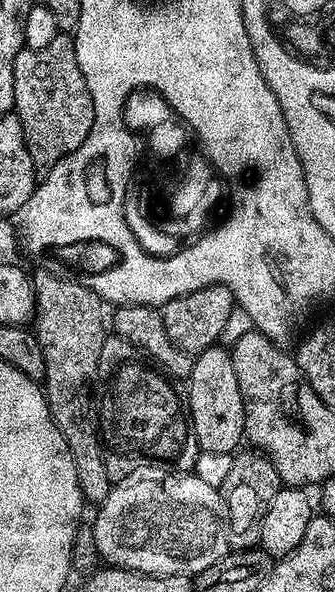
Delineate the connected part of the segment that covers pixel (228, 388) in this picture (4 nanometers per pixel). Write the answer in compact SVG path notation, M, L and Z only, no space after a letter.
M221 345L200 351L194 358L187 387L187 419L191 424L191 435L195 443L197 439L198 448L211 453L236 452L240 448L237 446L245 439L245 406L239 381L235 377L232 354Z

